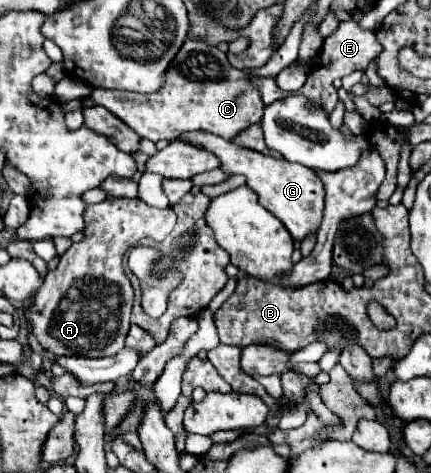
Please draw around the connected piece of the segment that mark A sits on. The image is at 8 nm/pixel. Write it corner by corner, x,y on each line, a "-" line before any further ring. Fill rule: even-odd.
108,198
98,204
92,204
84,212
84,238
78,244
72,244
62,256
54,272
46,274
44,288
32,298
30,308
24,308
24,318
32,326
32,334
40,346
50,354
66,356
116,356
124,348
124,338
130,328
130,310
134,302
134,290
124,272
122,258
124,254
142,238
154,238
160,242
170,234
176,224
176,212
172,206
154,208
144,204
138,198

